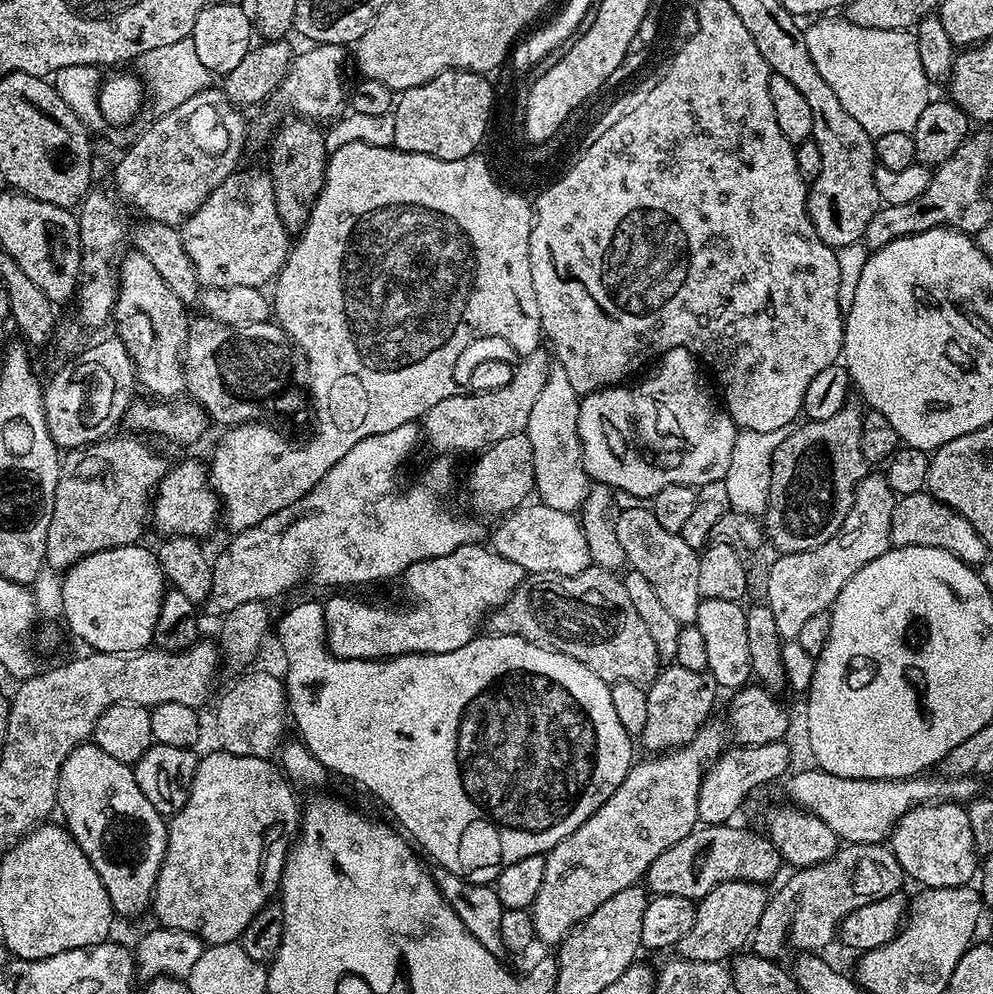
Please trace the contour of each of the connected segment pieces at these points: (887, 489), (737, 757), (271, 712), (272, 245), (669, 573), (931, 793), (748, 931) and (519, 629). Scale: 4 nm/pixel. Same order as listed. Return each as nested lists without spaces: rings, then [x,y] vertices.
[[[886,482],[881,483],[881,488],[866,488],[861,486],[856,489],[854,502],[850,506],[850,514],[846,514],[846,518],[838,530],[840,540],[848,540],[848,544],[840,544],[840,540],[830,538],[832,552],[828,552],[828,556],[832,556],[832,564],[836,564],[836,568],[832,568],[832,572],[820,572],[820,560],[796,560],[796,552],[783,553],[788,560],[785,560],[782,554],[775,557],[772,569],[768,572],[766,603],[768,609],[774,614],[774,622],[778,622],[778,634],[781,641],[795,641],[798,630],[802,630],[802,625],[809,618],[814,618],[814,614],[828,612],[832,603],[838,598],[840,588],[846,586],[846,582],[850,578],[854,578],[854,574],[858,574],[858,570],[862,570],[862,566],[866,566],[866,562],[874,562],[874,558],[878,558],[882,553],[888,551],[892,544],[892,519],[897,497],[894,495],[892,487]]]
[[[775,740],[769,744],[754,744],[751,746],[732,746],[721,753],[720,759],[715,761],[705,771],[704,781],[700,787],[700,797],[698,798],[698,814],[704,824],[726,824],[733,818],[732,815],[744,804],[744,799],[751,794],[755,788],[760,788],[770,780],[782,775],[788,768],[788,748],[787,743]]]
[[[248,670],[222,696],[216,710],[221,749],[236,757],[269,759],[277,753],[287,723],[287,689],[283,679],[264,670]]]
[[[267,171],[249,174],[244,188],[248,204],[229,188],[216,188],[201,202],[196,212],[184,220],[180,238],[204,288],[260,288],[267,280],[275,281],[280,267],[288,261],[290,233],[282,226],[282,218],[278,218],[272,177]]]
[[[648,506],[638,510],[617,511],[616,525],[618,542],[622,542],[622,550],[631,571],[642,574],[642,578],[654,586],[662,606],[666,606],[666,611],[673,614],[682,626],[695,623],[702,599],[698,590],[700,557],[697,549],[687,546],[679,533],[665,530]]]
[[[811,771],[800,772],[789,782],[789,794],[799,807],[822,818],[836,837],[849,844],[884,844],[891,837],[896,821],[917,804],[968,802],[977,795],[977,781],[972,778],[926,780],[928,778],[921,774],[907,780],[855,780]]]
[[[731,880],[714,886],[714,890],[696,904],[696,921],[680,939],[679,955],[686,960],[724,962],[743,949],[756,933],[758,922],[768,905],[770,892],[766,889],[764,884],[752,884],[748,880]]]
[[[591,566],[590,568],[583,570],[582,573],[574,574],[573,576],[563,576],[558,573],[531,573],[525,575],[524,580],[514,590],[514,594],[510,594],[510,598],[507,602],[495,609],[487,619],[488,618],[487,631],[489,633],[498,636],[517,636],[523,640],[528,640],[532,644],[537,644],[543,648],[552,648],[556,652],[566,654],[570,658],[574,658],[578,662],[590,666],[590,670],[594,670],[594,674],[598,674],[598,678],[605,680],[609,686],[616,684],[619,680],[629,680],[632,683],[647,686],[651,684],[656,673],[659,672],[662,667],[658,648],[654,646],[654,640],[650,638],[650,634],[647,633],[646,626],[642,623],[642,618],[638,618],[638,613],[634,610],[634,602],[630,602],[630,598],[626,595],[626,586],[624,585],[623,579],[621,579],[615,571],[607,568]]]

